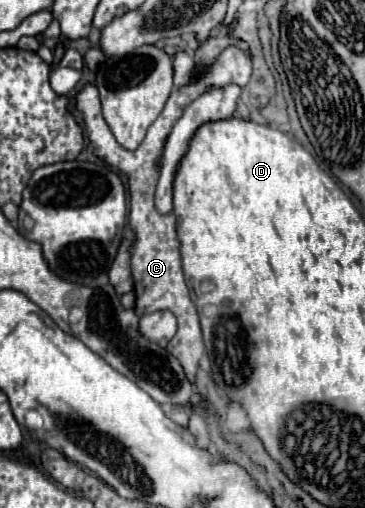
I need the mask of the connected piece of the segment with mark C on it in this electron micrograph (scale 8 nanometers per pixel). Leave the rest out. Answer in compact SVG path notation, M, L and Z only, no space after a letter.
M229 46L213 64L213 68L207 74L201 74L195 78L193 84L181 88L181 90L173 90L163 112L159 114L159 118L153 122L153 126L147 130L145 140L141 142L141 146L135 152L125 150L123 146L117 144L113 132L109 130L107 122L103 120L101 114L101 104L99 104L99 94L95 86L85 86L79 94L77 94L77 108L83 112L85 118L85 126L89 132L89 140L95 148L95 154L105 160L107 164L119 168L121 172L127 174L129 178L129 192L131 192L131 212L129 212L129 222L131 228L137 232L137 240L135 246L131 250L131 260L133 260L133 280L135 280L135 296L137 296L137 304L135 304L135 312L137 314L149 314L155 310L171 310L179 322L179 330L177 334L171 338L171 342L167 344L167 350L181 362L181 366L187 372L187 378L193 382L195 380L195 372L199 368L199 360L205 352L205 344L203 344L203 336L201 336L201 326L199 326L199 316L195 310L195 304L191 302L189 296L189 288L185 284L185 276L183 276L183 268L181 268L181 242L177 242L177 226L175 226L175 216L173 214L159 214L153 206L153 194L155 194L155 186L157 186L157 178L159 178L159 170L157 170L157 158L163 152L165 140L175 124L175 120L181 116L181 110L195 100L199 94L203 94L205 90L209 90L211 86L227 86L227 84L237 84L237 86L245 86L249 82L251 76L251 60L249 56L237 48L237 46Z

